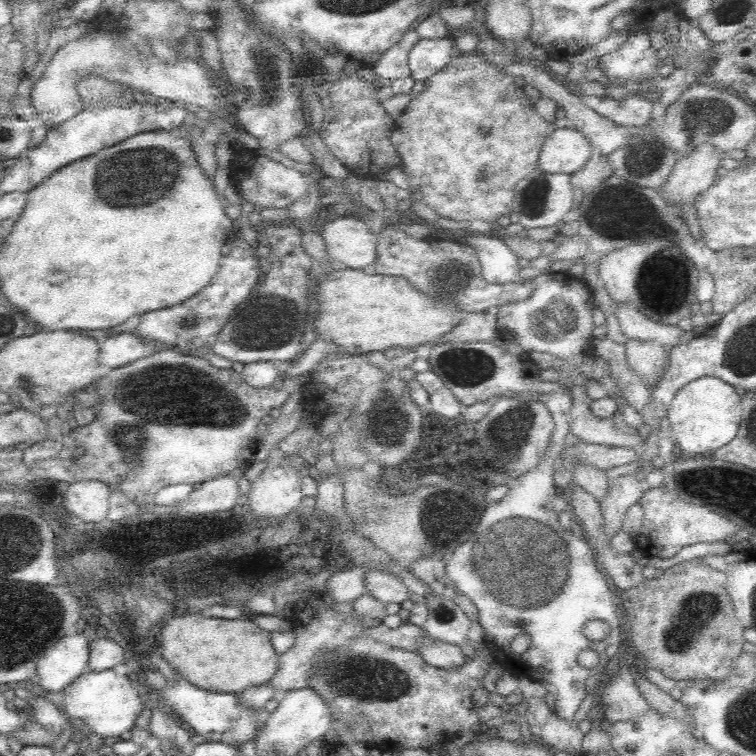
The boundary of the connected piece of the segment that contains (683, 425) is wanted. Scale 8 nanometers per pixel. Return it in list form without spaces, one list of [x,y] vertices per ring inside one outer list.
[[[712,376],[697,378],[682,386],[674,394],[668,408],[674,453],[684,459],[694,459],[703,455],[712,455],[718,448],[728,444],[739,430],[743,408],[741,396],[731,384]]]

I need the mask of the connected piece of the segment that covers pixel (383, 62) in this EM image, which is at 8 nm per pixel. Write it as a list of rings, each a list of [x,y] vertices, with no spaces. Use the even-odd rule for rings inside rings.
[[[410,29],[392,48],[373,58],[371,65],[377,73],[378,80],[388,78],[388,80],[393,81],[397,78],[411,76],[410,67],[408,66],[408,54],[410,48],[418,42],[418,39],[418,33],[414,29]]]

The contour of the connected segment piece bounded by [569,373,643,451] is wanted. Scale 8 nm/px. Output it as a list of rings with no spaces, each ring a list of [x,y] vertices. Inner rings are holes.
[[[589,374],[581,377],[581,385],[570,386],[572,408],[569,415],[571,440],[610,446],[627,446],[639,451],[642,449],[641,438],[636,434],[624,434],[617,428],[619,418],[604,419],[595,416],[590,410],[593,401],[586,393],[585,382]]]

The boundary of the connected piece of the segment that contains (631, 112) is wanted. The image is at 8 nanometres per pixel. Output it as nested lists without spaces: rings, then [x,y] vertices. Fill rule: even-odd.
[[[582,96],[582,102],[619,125],[644,126],[651,118],[653,96],[630,96],[624,100],[614,100],[608,96]]]

